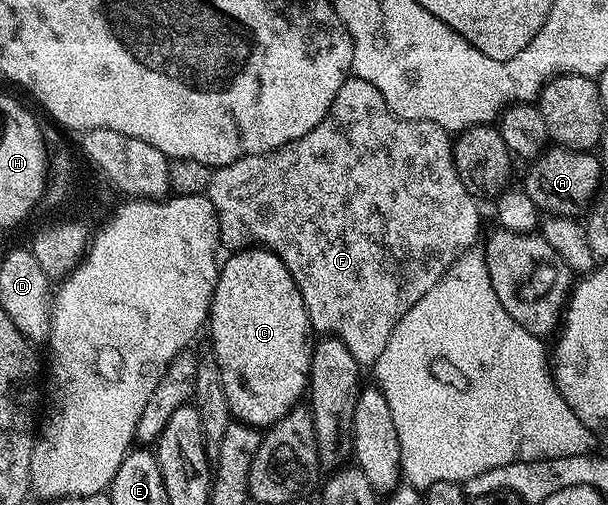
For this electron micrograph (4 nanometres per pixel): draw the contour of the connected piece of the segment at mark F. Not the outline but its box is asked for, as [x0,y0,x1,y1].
[207,77,481,365]

